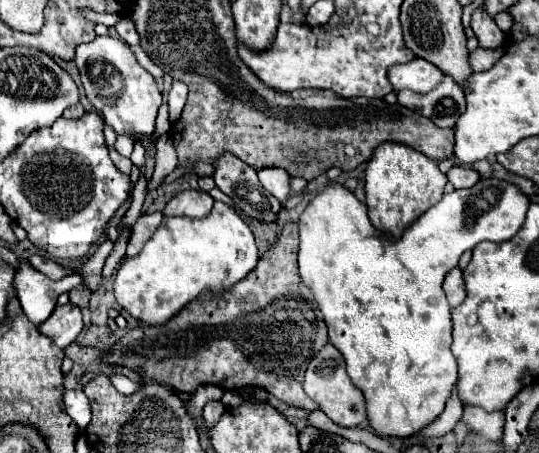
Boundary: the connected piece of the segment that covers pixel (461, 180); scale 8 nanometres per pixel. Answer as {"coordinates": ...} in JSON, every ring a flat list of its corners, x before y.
{"coordinates":[[452,166,448,172,448,180,454,184,454,188,472,188,478,180,480,174,472,168,464,168,464,166]]}

